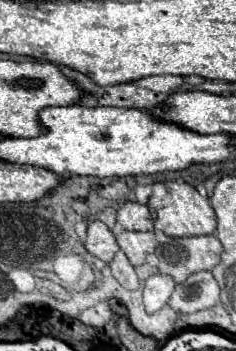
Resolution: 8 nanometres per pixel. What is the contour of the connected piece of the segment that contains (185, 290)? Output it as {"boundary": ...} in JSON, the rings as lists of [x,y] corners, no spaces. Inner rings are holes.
{"boundary":[[[196,272],[188,276],[184,284],[178,284],[174,294],[170,296],[170,306],[176,312],[196,312],[204,308],[212,308],[220,302],[220,286],[214,280],[212,272]]]}

